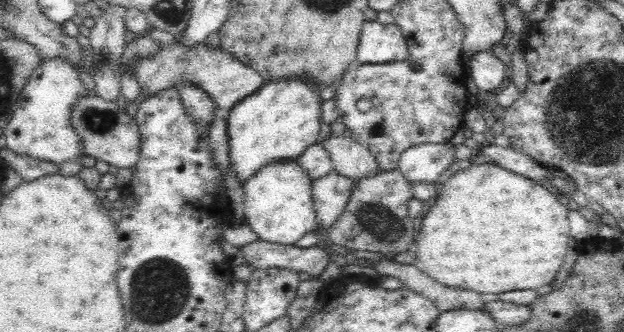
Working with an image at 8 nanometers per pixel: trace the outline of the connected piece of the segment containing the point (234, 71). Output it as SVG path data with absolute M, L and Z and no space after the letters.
M182 44L161 46L161 50L152 58L141 59L134 68L134 75L140 84L140 90L147 96L177 87L181 82L190 82L200 86L215 103L217 109L233 109L246 96L254 93L264 84L262 76L251 67L238 61L232 54L220 46L195 45L189 49Z

